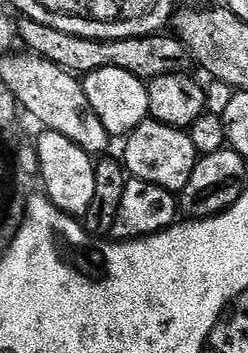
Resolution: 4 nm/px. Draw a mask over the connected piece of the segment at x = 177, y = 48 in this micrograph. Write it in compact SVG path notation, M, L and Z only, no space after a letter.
M24 18L18 24L18 36L25 44L27 51L43 60L54 62L54 66L62 66L62 70L71 72L83 78L94 70L117 68L134 74L139 80L150 81L159 76L187 73L188 67L193 67L194 61L185 46L175 35L157 34L154 36L139 36L138 38L118 38L117 40L95 40L82 38L78 34L66 34L62 30L54 30L54 26L46 26L42 22Z

